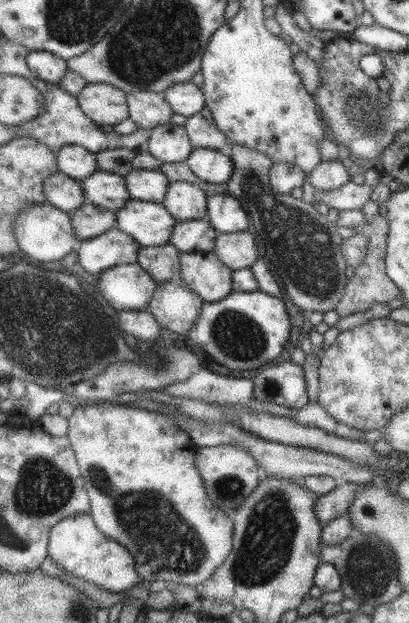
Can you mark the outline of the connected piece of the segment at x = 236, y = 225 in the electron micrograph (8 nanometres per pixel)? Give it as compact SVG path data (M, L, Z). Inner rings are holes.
M209 193L207 222L220 234L246 231L248 217L239 200L223 193Z

